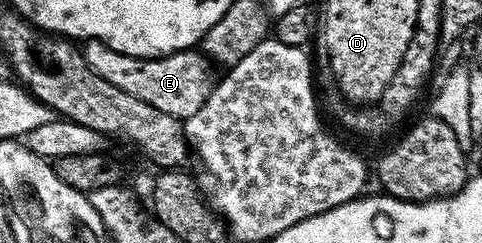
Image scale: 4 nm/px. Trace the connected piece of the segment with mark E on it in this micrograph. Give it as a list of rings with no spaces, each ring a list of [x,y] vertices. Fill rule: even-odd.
[[[90,41],[84,46],[83,52],[85,63],[103,79],[107,79],[107,83],[115,83],[115,87],[127,91],[127,95],[135,95],[143,99],[143,103],[151,103],[151,107],[172,117],[184,119],[195,115],[195,111],[207,103],[215,84],[214,66],[204,52],[196,48],[168,53],[166,57],[143,58],[115,51],[102,41]]]

